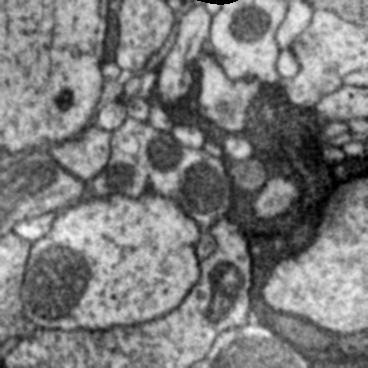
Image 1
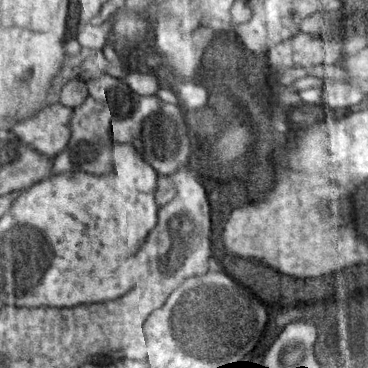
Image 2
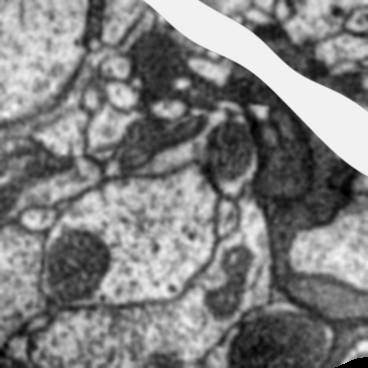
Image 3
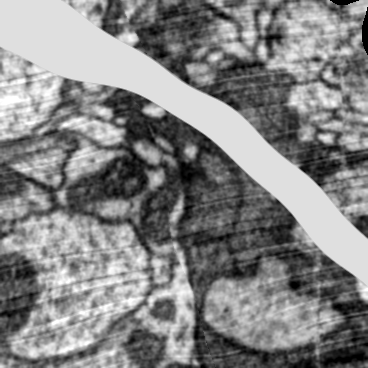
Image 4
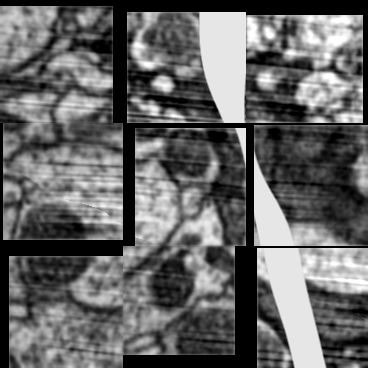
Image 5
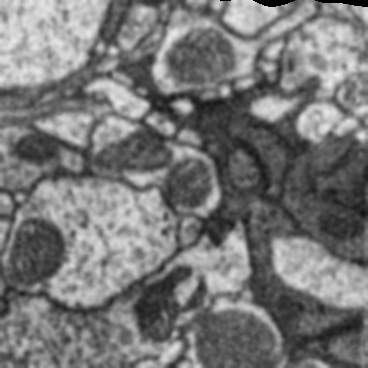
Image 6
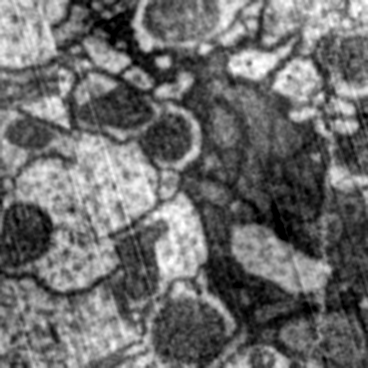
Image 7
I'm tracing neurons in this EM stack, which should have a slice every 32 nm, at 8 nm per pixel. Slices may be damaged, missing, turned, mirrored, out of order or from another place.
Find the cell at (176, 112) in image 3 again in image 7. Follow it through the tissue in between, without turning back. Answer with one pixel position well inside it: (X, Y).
(139, 78)

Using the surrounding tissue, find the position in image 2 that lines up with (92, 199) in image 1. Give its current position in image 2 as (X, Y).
(54, 177)

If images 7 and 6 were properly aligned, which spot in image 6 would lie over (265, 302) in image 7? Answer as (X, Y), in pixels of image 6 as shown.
(310, 316)

